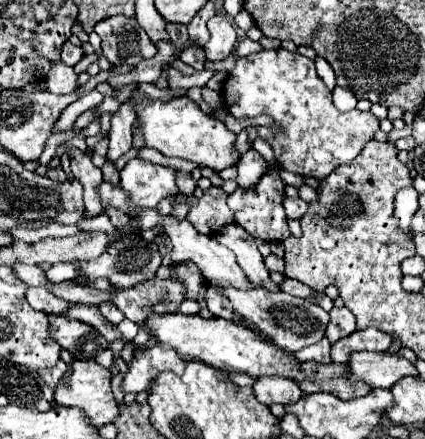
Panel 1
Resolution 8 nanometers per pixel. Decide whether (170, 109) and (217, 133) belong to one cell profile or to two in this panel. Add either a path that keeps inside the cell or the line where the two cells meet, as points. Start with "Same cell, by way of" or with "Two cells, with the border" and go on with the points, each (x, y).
Same cell, by way of (195, 132)

